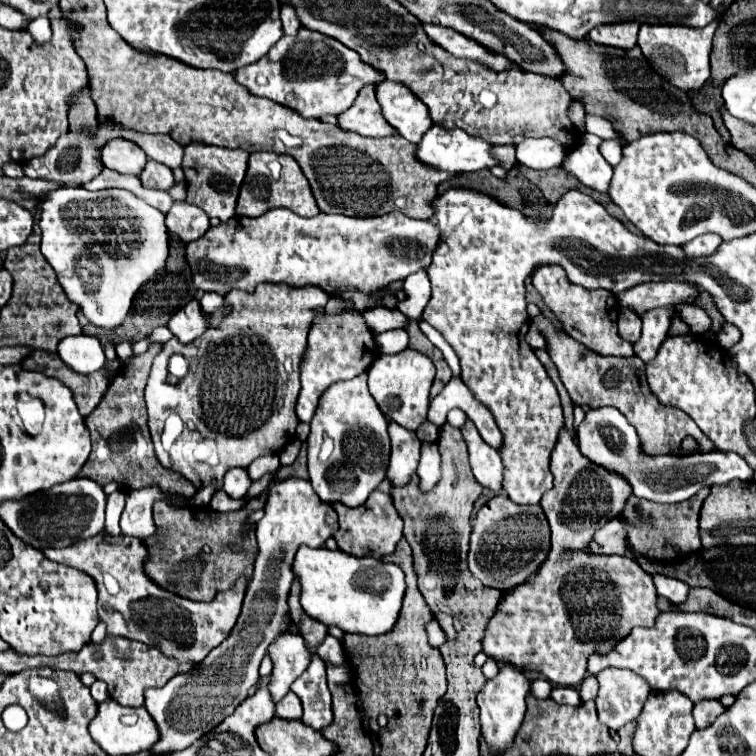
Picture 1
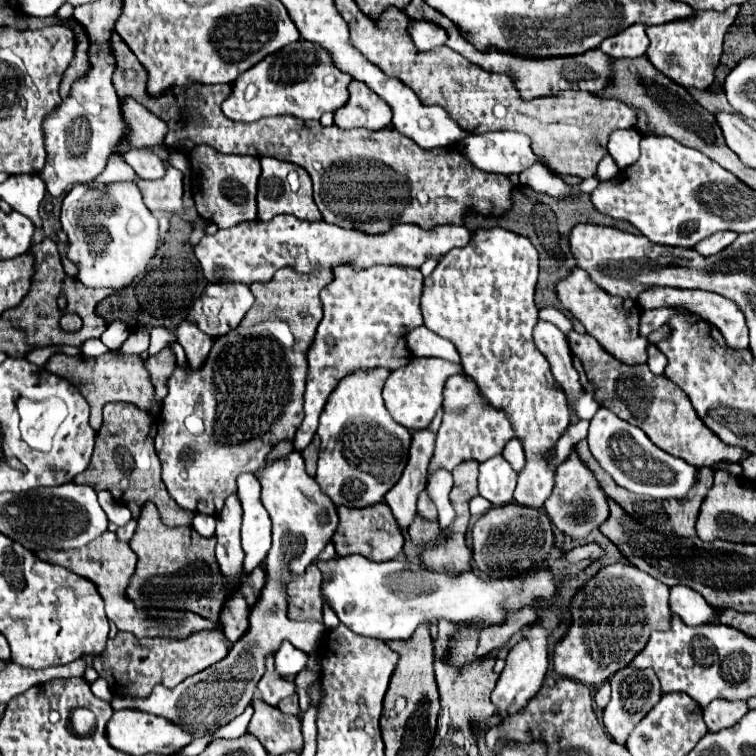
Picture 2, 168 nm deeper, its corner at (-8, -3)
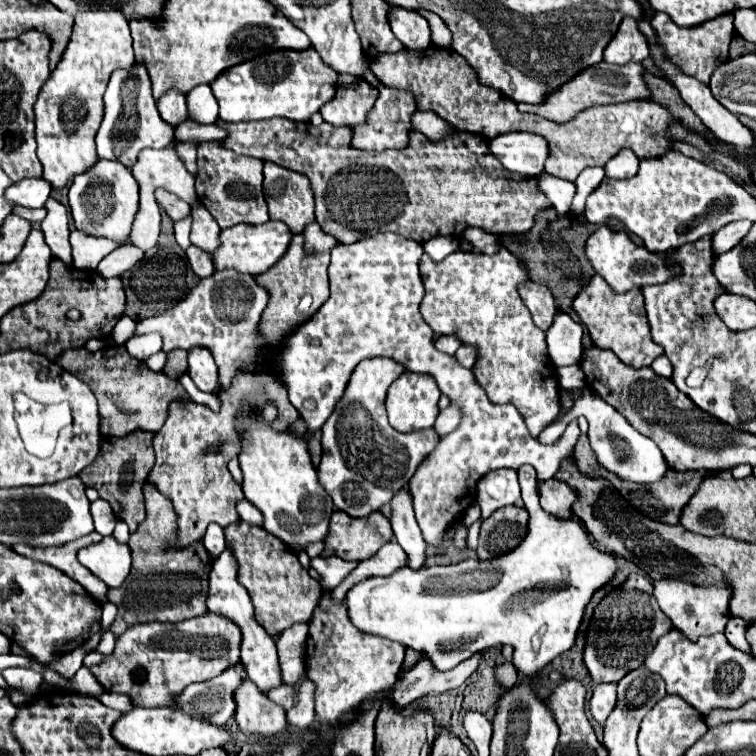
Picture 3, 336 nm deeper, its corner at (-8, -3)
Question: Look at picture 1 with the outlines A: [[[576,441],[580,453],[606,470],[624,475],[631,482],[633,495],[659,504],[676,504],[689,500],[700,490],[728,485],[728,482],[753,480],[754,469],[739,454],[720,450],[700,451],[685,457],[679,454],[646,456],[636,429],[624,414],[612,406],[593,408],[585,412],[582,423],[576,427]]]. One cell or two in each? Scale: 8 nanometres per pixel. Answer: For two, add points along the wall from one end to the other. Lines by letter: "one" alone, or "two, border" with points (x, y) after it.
A: one

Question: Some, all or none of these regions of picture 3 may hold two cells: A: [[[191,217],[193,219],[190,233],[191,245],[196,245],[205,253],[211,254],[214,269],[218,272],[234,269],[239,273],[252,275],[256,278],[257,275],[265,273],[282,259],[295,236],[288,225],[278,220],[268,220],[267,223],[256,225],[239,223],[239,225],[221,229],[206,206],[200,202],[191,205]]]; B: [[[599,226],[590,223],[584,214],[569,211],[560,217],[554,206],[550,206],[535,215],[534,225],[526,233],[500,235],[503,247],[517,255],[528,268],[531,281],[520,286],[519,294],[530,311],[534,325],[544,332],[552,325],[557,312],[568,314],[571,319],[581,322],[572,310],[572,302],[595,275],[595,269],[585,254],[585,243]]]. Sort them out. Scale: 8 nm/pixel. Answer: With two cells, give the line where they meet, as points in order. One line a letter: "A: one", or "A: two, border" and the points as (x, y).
A: two, border (221, 229), (218, 233), (218, 246), (210, 253)
B: two, border (531, 281), (534, 280), (542, 284), (549, 291), (557, 311)

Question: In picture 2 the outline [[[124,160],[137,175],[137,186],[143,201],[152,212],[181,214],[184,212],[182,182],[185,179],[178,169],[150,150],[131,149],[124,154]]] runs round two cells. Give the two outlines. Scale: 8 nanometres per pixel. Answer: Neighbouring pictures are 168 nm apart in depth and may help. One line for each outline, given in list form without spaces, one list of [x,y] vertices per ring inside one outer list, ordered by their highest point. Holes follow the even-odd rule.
[[[131,149],[124,154],[124,160],[130,165],[138,179],[161,179],[167,173],[167,162],[150,150]]]
[[[167,164],[167,173],[161,179],[137,179],[136,182],[142,192],[143,201],[152,214],[166,212],[181,216],[184,212],[185,189],[182,191],[182,182],[185,179],[178,169]]]

